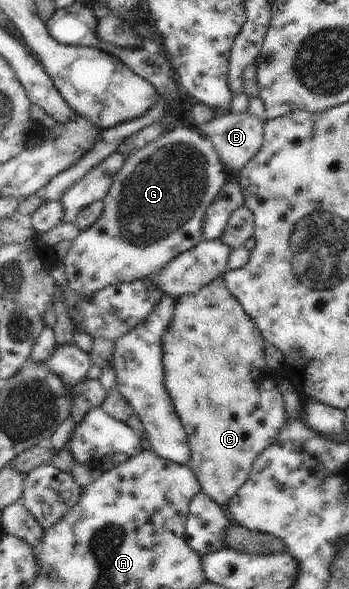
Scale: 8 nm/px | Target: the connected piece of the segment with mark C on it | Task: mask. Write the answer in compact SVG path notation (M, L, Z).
M218 276L196 294L177 297L176 314L162 340L162 364L164 387L188 436L189 468L200 482L201 493L226 509L228 502L248 481L256 458L272 444L288 418L278 384L274 382L274 376L268 376L273 372L264 359L268 343L254 320L227 290L222 278Z

